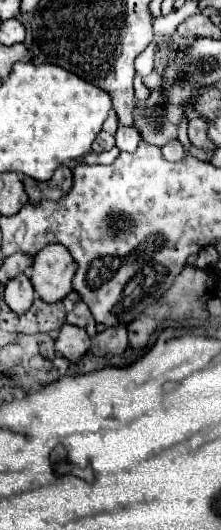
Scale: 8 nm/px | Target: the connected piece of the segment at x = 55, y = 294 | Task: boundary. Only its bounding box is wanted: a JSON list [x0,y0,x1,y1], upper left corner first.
[32,245,76,303]

